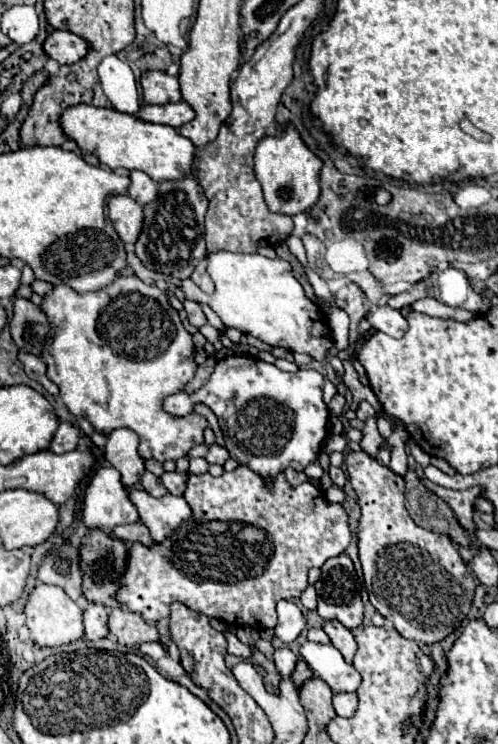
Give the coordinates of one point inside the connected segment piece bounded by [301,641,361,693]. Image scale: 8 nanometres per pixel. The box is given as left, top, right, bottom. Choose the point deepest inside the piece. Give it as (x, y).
(324, 661)

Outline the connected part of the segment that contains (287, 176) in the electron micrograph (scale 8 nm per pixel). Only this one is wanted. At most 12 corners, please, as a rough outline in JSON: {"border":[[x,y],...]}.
{"border":[[287,127],[257,145],[255,175],[271,213],[319,201],[321,161]]}

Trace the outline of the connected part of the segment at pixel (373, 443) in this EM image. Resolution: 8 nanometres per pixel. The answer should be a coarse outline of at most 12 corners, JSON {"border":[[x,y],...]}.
{"border":[[375,417],[365,421],[359,441],[361,449],[371,457],[383,439],[377,431]]}

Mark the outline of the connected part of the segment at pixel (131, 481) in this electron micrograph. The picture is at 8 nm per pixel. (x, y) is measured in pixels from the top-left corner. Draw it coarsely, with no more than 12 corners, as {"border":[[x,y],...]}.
{"border":[[115,429],[107,437],[105,461],[121,483],[139,483],[145,471],[137,435]]}

